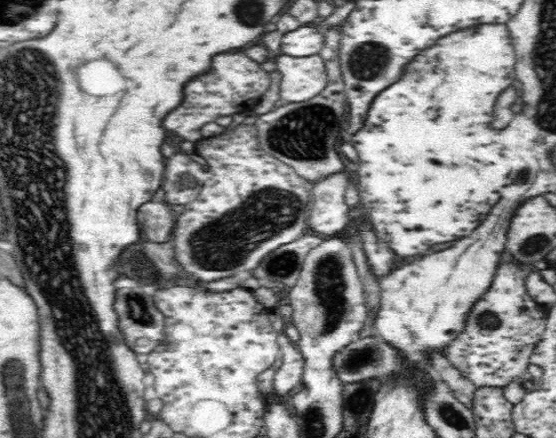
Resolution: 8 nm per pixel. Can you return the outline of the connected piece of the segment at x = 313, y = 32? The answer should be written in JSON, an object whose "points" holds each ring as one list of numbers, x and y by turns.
{"points":[[302,24,291,32,283,33,279,54,291,56,292,58,307,58,318,54,323,46,324,33,317,27]]}

